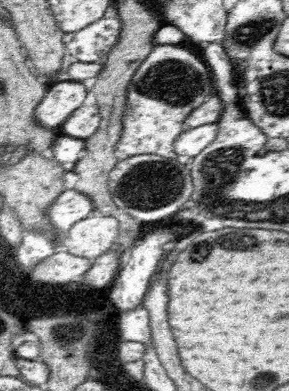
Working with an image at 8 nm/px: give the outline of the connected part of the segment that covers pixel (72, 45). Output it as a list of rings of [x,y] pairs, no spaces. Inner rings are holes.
[[[102,17],[95,23],[76,31],[73,39],[66,43],[66,51],[78,62],[97,67],[113,49],[119,39],[121,20],[117,17]]]

